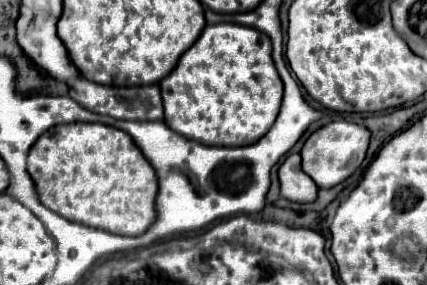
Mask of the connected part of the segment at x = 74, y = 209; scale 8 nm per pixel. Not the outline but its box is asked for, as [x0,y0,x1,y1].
[27,124,158,236]

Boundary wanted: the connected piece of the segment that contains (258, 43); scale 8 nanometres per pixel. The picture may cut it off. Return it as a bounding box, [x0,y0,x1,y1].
[160,24,282,144]

